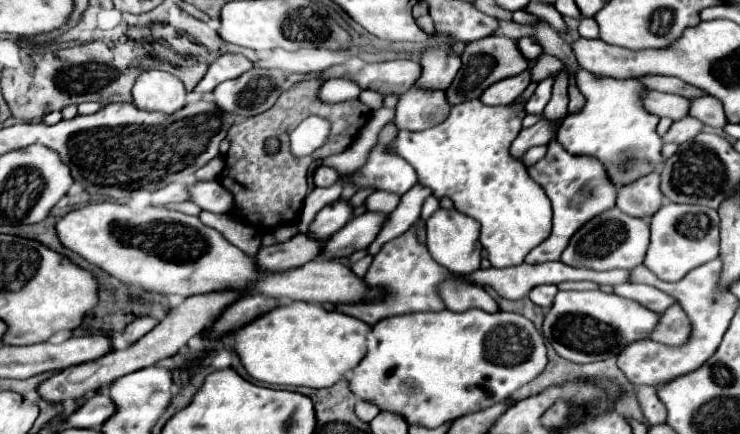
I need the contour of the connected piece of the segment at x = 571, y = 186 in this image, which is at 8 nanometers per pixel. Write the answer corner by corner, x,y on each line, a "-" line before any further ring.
549,143
545,157
539,159
535,165
527,167
527,173
537,185
543,187
543,191
551,199
553,229
551,229
551,235
525,257
525,263
559,261
561,251
565,249
565,243
569,243
577,227
593,219
593,215
599,215
601,211
607,211
609,207
615,205
617,187
613,187
613,183
605,179
605,173
601,171
601,163
597,163
597,159
569,155
559,143

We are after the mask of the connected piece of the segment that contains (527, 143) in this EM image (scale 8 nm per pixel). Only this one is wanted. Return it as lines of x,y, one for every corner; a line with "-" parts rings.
535,123
529,129
521,129
517,139
513,141
509,153
513,159
521,161
523,155
527,153
527,149
537,147
537,145
547,145
549,143
549,123

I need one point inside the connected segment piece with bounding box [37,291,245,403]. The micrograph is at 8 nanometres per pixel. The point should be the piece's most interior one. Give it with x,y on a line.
195,313

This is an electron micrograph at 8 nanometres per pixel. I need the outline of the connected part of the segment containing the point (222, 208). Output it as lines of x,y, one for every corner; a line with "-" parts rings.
191,181
189,183
189,201
195,201
203,211
211,213
229,213
233,209
233,197
217,181

